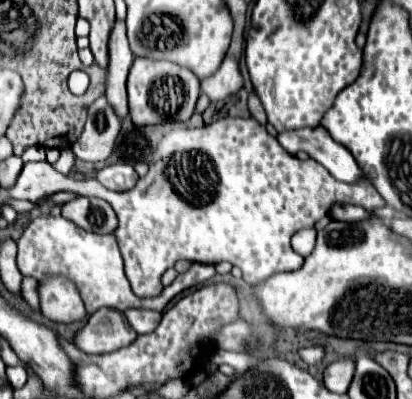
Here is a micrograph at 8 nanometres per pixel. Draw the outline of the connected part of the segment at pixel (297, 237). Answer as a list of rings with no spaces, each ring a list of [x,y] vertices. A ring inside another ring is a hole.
[[[303,228],[303,230],[295,232],[291,238],[293,250],[301,256],[308,256],[309,252],[315,248],[315,234],[317,234],[315,228]]]

